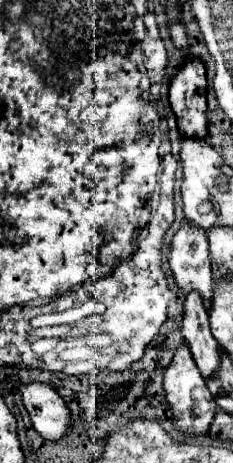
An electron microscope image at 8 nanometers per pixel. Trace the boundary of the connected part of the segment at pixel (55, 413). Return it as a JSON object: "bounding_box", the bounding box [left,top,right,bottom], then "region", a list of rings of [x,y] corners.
{"bounding_box":[18,381,70,441],"region":[[[34,381],[28,385],[20,385],[18,391],[22,395],[26,411],[30,413],[32,427],[44,439],[58,441],[70,425],[70,413],[56,389]]]}

